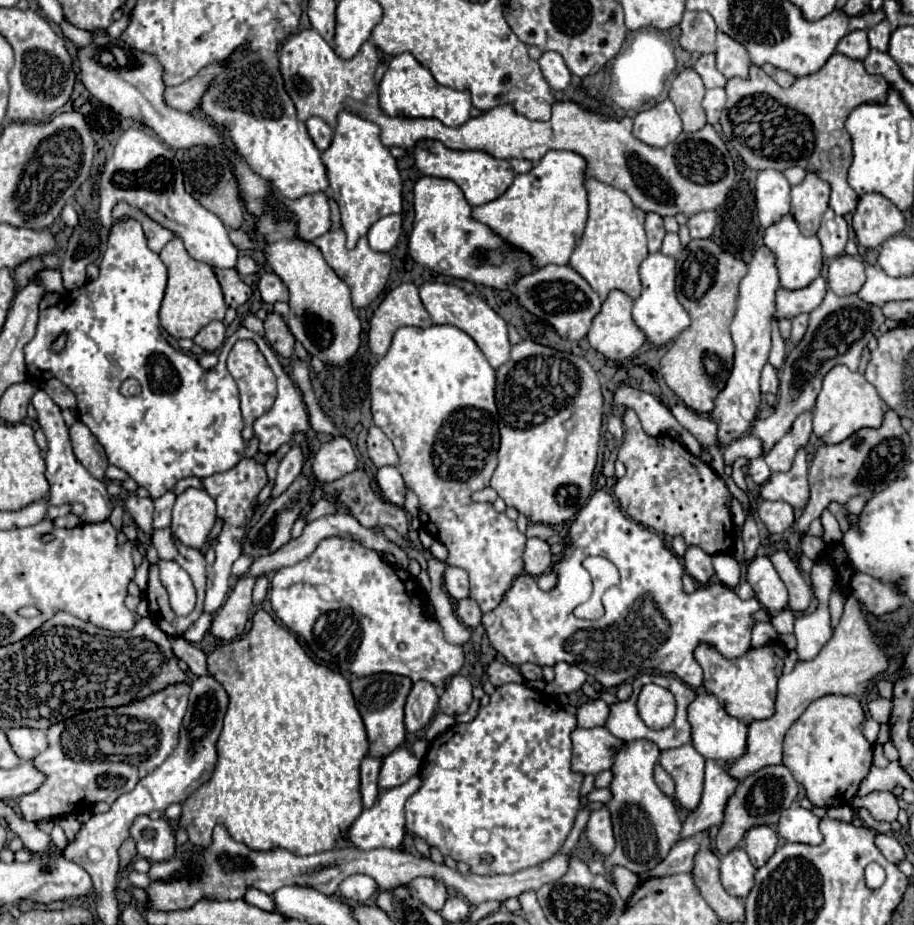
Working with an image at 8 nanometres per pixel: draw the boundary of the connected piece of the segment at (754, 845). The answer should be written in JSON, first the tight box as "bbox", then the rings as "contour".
{"bbox":[743,826,779,868],"contour":[[[753,826],[743,840],[743,848],[749,854],[751,864],[755,868],[765,866],[765,862],[773,856],[777,844],[779,844],[779,836],[771,826]]]}

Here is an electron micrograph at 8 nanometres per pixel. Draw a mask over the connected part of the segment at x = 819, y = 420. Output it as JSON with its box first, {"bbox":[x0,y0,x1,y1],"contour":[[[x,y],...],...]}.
{"bbox":[813,366,883,444],"contour":[[[835,366],[823,378],[823,388],[813,410],[813,432],[825,444],[839,444],[861,428],[879,428],[883,422],[883,402],[873,384],[861,372],[851,372],[845,366]]]}

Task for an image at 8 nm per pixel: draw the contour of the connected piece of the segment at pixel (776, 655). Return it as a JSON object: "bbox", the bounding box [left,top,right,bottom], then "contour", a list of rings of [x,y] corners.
{"bbox":[695,642,787,724],"contour":[[[779,642],[767,644],[763,648],[751,648],[745,656],[741,656],[737,660],[727,660],[715,648],[705,646],[705,644],[695,650],[695,660],[701,664],[701,668],[705,672],[703,686],[707,688],[707,692],[717,696],[717,700],[723,704],[723,708],[731,716],[743,720],[745,724],[773,716],[775,690],[777,690],[777,680],[783,672],[785,656],[787,656],[787,650]]]}

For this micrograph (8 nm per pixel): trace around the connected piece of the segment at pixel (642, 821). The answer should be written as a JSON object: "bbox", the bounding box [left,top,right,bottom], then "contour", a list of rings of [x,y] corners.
{"bbox":[603,740,681,884],"contour":[[[633,740],[625,742],[621,752],[615,756],[613,764],[613,782],[611,792],[613,800],[607,804],[613,818],[613,832],[617,846],[615,850],[603,860],[605,864],[605,878],[613,884],[613,868],[623,866],[631,870],[633,874],[647,874],[653,870],[669,850],[679,842],[681,838],[681,820],[675,808],[673,798],[665,796],[659,786],[653,780],[653,766],[659,758],[659,748],[649,740]]]}

